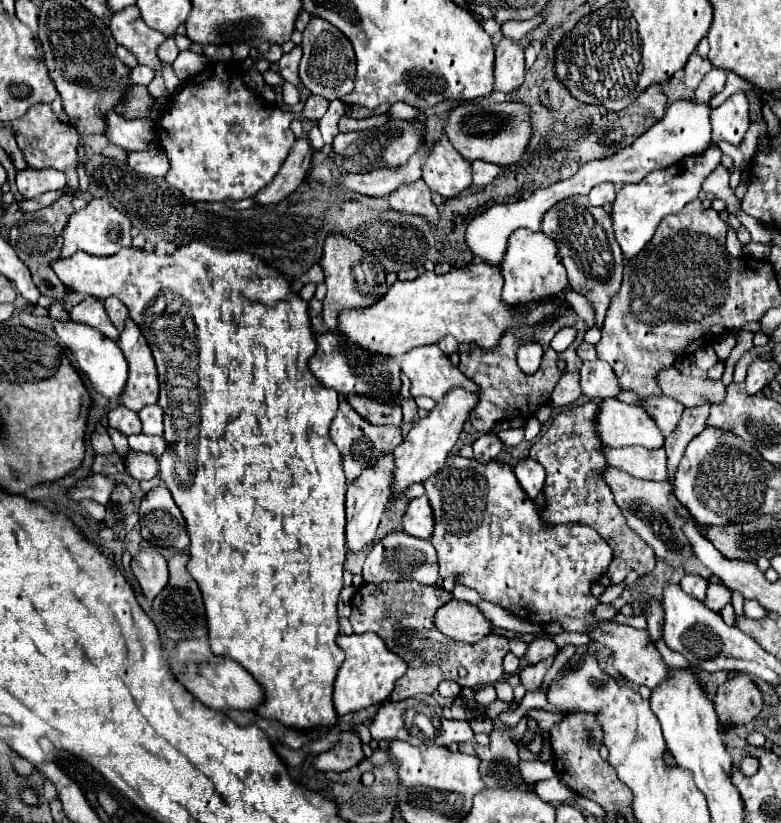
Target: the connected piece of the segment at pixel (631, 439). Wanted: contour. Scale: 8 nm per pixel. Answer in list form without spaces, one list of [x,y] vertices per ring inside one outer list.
[[[616,399],[600,401],[600,409],[594,417],[594,431],[608,447],[640,445],[656,449],[664,445],[660,429],[656,429],[656,423],[640,405],[620,403]]]

